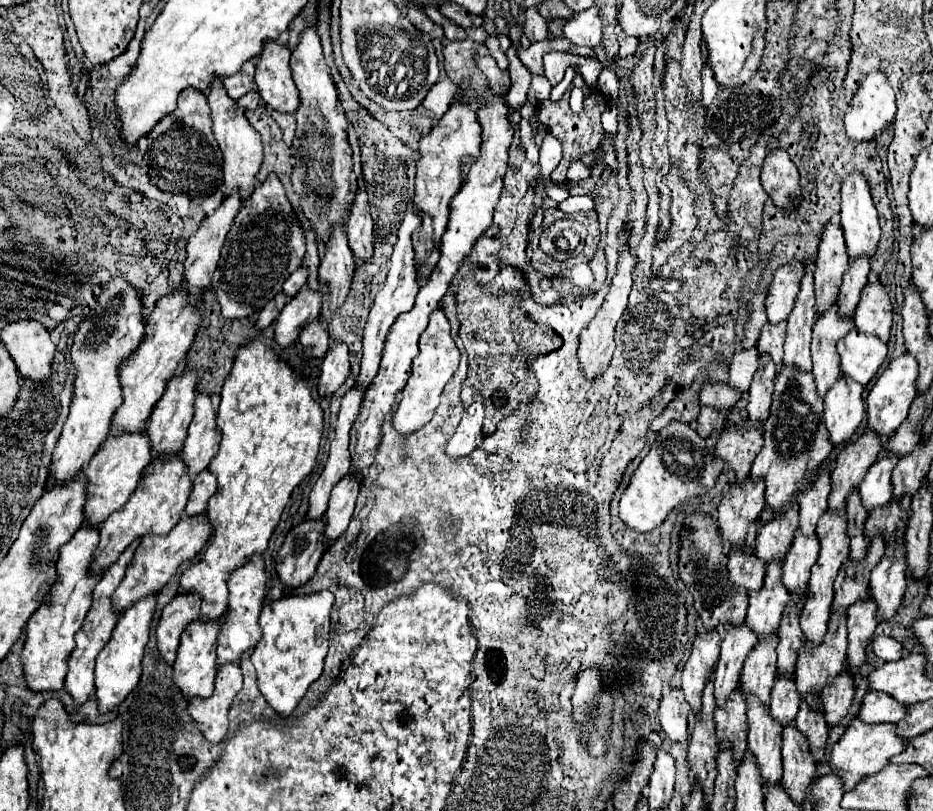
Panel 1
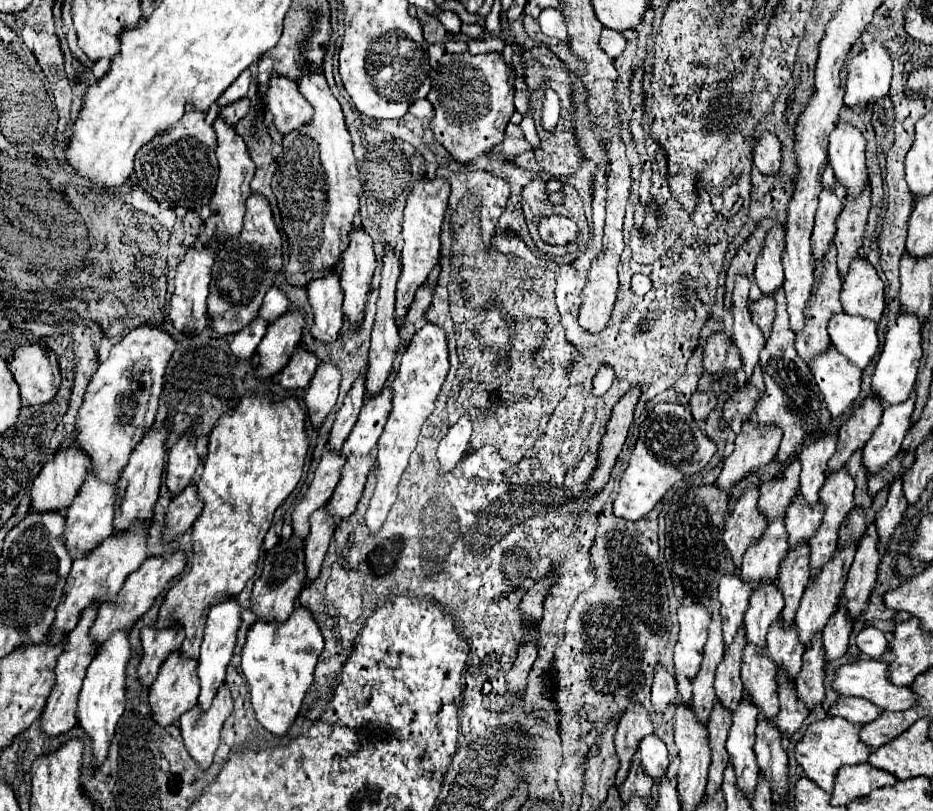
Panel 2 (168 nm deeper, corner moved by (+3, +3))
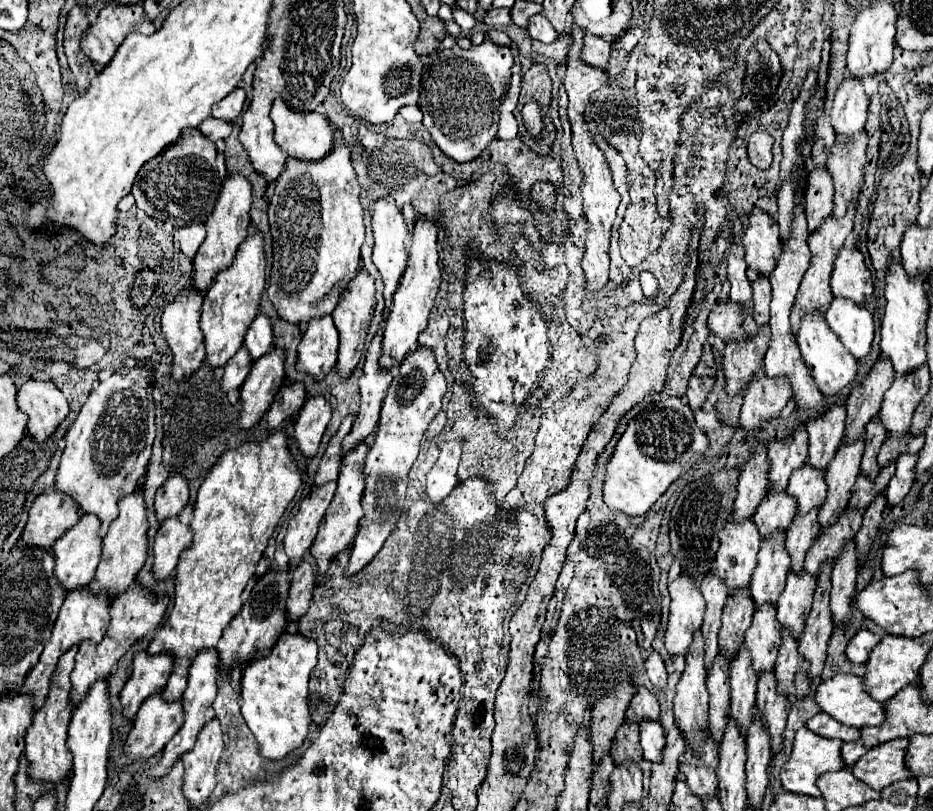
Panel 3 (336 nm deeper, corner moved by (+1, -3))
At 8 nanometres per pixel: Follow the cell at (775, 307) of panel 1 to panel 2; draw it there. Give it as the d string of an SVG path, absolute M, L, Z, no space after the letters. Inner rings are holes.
M781 226L771 228L765 236L765 244L755 262L755 282L763 294L773 294L783 286L781 254L783 254L785 230Z

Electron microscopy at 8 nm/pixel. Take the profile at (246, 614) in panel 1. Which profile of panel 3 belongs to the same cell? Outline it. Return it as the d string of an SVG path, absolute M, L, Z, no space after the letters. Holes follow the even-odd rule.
M203 648L203 652L197 652L191 668L189 668L189 682L187 682L187 688L183 692L183 708L185 708L185 724L181 726L181 730L167 742L165 750L163 750L163 760L155 766L155 770L151 772L153 778L157 776L163 776L169 772L171 764L175 760L181 758L183 752L189 752L197 740L197 734L201 732L201 728L205 726L205 712L207 708L211 708L211 704L215 702L217 698L217 666L219 666L219 652L215 648Z

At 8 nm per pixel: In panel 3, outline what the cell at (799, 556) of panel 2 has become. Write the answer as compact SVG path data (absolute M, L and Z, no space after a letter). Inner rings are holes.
M811 510L807 516L795 516L791 528L785 532L785 548L791 556L791 566L795 572L803 570L803 560L811 544L819 536L817 510Z

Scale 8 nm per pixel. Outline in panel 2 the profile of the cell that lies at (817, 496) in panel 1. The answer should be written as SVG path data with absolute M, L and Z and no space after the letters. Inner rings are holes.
M825 434L813 442L807 442L799 454L801 462L801 494L807 498L809 504L819 500L819 490L825 482L827 462L835 454L837 434Z

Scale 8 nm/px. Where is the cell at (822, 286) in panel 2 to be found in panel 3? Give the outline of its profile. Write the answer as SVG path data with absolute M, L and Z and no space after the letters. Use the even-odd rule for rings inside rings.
M849 206L849 212L845 214L845 218L835 218L829 216L821 228L817 232L813 232L807 240L809 250L811 250L811 262L809 262L809 270L803 276L795 306L791 310L791 332L793 332L793 340L797 344L797 332L799 332L799 324L803 320L803 316L807 314L815 314L815 312L825 312L827 304L831 304L831 300L835 298L829 286L829 278L831 278L831 268L835 264L835 256L839 254L839 248L843 248L843 242L847 238L847 234L853 230L853 216L855 216L855 208Z

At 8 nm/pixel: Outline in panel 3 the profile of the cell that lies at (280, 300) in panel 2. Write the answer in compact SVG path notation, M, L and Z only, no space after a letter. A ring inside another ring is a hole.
M259 314L253 320L253 324L249 326L243 344L251 352L251 358L253 360L257 360L259 356L267 354L271 350L271 346L273 346L273 326L271 326L271 318Z

